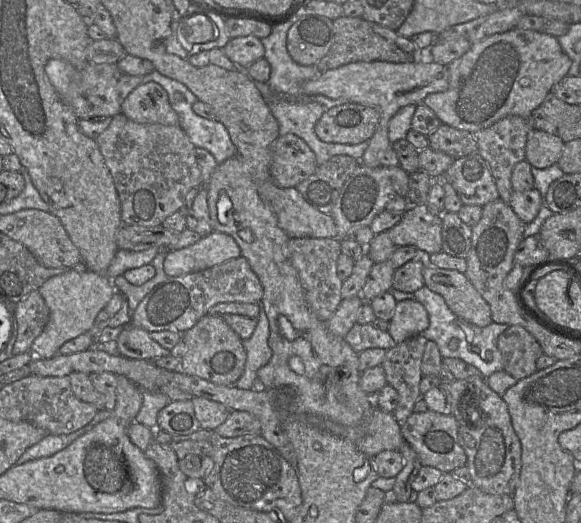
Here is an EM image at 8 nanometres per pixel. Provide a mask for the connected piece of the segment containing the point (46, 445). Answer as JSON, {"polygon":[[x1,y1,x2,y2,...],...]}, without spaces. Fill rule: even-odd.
{"polygon":[[101,410,98,411,92,421,85,427,69,434,53,435,48,434,37,444,28,448,17,460,16,465,24,464,28,461,50,457,57,452,68,447,72,442,90,431,94,426,103,420,107,419,112,411]]}

